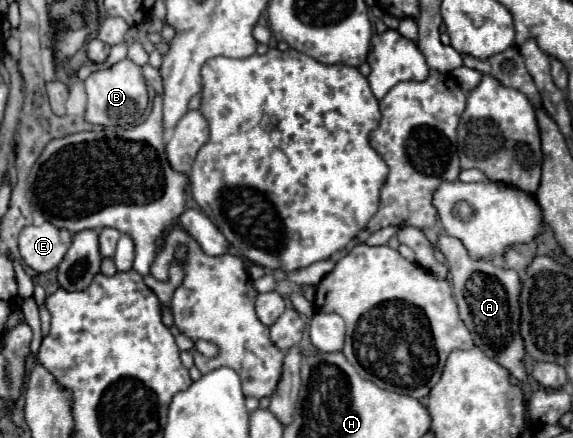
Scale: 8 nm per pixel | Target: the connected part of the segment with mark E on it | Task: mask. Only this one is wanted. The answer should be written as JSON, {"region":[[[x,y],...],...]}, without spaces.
{"region":[[[44,222],[40,226],[32,224],[20,232],[18,244],[22,260],[32,270],[44,274],[62,262],[72,244],[72,234],[68,230],[52,226],[50,222]]]}

